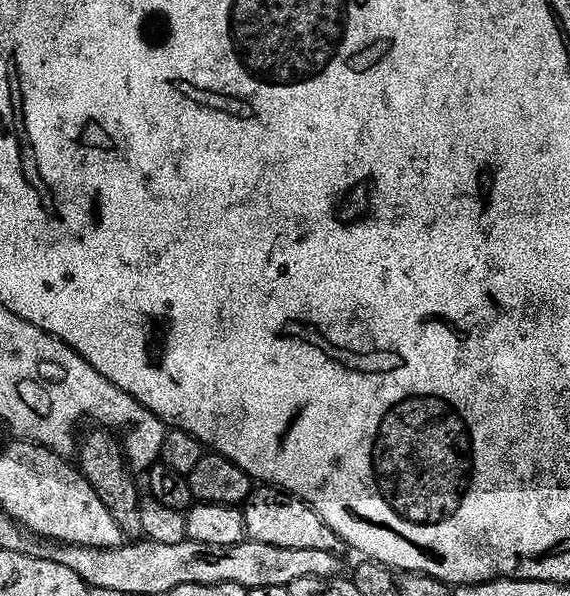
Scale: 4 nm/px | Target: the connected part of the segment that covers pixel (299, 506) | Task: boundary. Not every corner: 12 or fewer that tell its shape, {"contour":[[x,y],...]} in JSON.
{"contour":[[261,485],[245,534],[275,549],[341,557],[339,533],[302,499]]}

